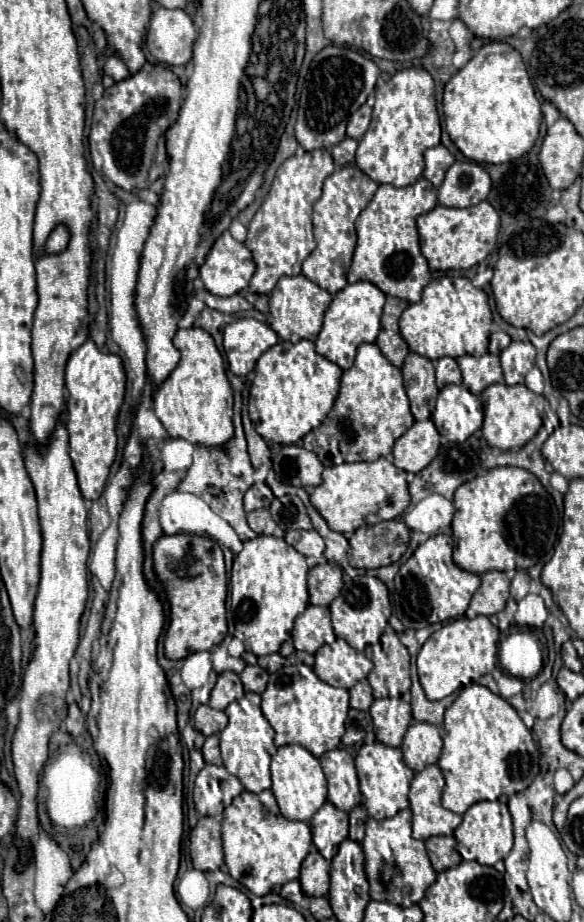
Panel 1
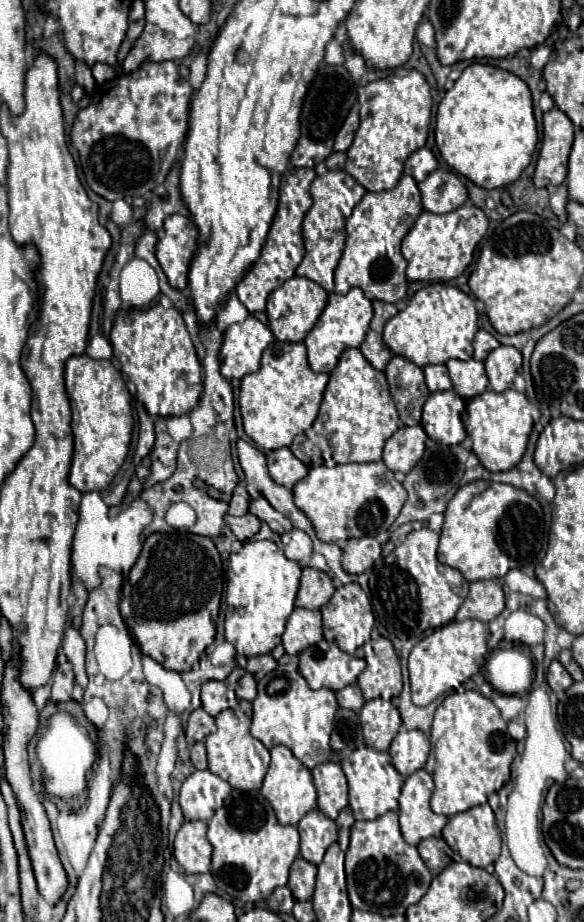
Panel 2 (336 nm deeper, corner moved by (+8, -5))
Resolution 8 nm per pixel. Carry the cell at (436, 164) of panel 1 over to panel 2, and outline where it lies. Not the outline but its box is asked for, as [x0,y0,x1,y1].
[405,148,437,182]

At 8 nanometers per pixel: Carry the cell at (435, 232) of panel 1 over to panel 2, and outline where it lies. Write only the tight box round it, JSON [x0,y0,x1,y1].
[401,204,487,280]

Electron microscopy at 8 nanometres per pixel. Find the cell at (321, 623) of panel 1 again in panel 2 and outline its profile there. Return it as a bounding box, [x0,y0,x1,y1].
[283,608,323,654]

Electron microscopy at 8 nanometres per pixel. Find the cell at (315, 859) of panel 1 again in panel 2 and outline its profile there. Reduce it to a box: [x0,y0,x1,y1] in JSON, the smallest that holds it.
[287,856,317,900]

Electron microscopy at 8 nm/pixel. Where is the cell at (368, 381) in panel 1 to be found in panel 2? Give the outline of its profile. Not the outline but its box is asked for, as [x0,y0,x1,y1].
[310,348,399,468]

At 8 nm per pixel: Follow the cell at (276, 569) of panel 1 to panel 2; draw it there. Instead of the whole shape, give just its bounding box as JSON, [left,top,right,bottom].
[225,540,301,656]

